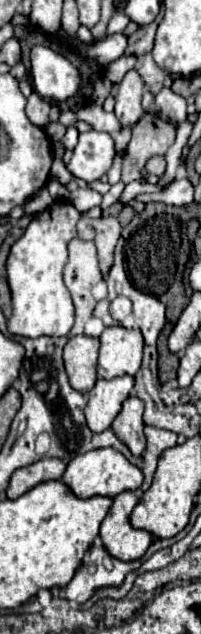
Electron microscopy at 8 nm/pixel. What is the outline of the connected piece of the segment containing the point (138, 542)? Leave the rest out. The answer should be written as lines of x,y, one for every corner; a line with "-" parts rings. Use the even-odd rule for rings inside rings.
133,491
113,497
113,505
101,523
101,539
109,555
121,561
135,561
145,555
151,545
151,533
135,529
129,523
133,507
139,503

